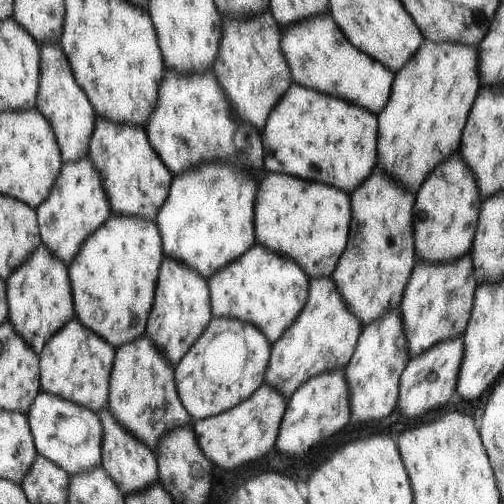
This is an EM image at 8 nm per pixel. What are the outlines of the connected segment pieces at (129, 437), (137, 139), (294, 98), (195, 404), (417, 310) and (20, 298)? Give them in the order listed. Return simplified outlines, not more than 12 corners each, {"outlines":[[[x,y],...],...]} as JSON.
{"outlines":[[[110,408],[102,420],[102,468],[122,494],[159,481],[157,455]],[[97,116],[88,152],[110,212],[154,220],[172,174],[145,127]],[[292,83],[261,130],[264,168],[356,190],[376,114]],[[212,318],[175,365],[184,408],[202,420],[262,386],[268,338]],[[468,252],[416,260],[400,302],[408,356],[458,338],[478,285]],[[44,241],[8,277],[7,320],[36,354],[75,317]]]}

